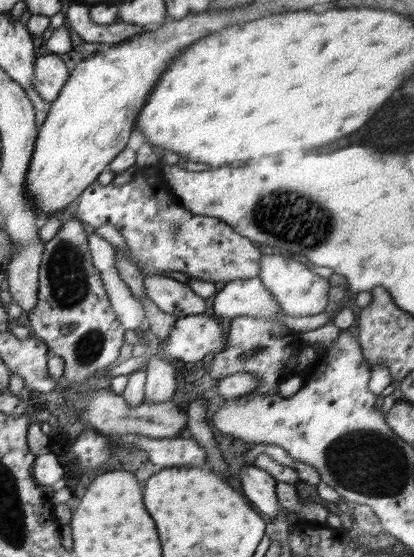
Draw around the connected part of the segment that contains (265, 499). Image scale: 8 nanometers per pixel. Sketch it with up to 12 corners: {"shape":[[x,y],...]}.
{"shape":[[241,468],[241,487],[259,511],[275,520],[283,510],[272,475]]}

